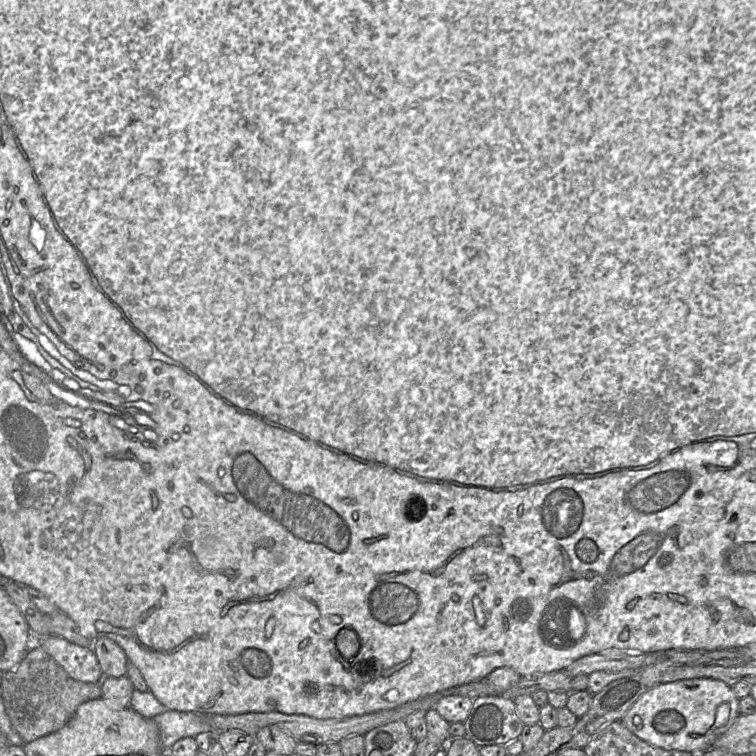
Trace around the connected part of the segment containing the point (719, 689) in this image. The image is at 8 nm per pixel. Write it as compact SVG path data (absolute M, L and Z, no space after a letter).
M683 679L659 684L645 692L621 721L634 735L654 747L699 754L712 748L716 739L726 732L739 717L739 700L731 687L722 680Z

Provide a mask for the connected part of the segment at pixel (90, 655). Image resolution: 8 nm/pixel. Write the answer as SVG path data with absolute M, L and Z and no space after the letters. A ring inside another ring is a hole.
M60 636L35 639L69 677L84 683L101 683L103 673L92 649L71 643Z

